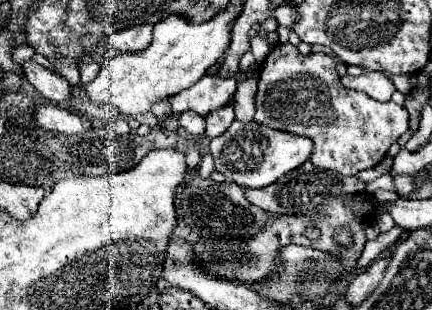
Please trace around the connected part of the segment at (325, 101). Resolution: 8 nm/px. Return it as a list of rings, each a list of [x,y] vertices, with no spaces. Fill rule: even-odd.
[[[291,43],[275,45],[263,61],[255,109],[255,121],[261,125],[311,137],[315,143],[311,163],[321,169],[339,171],[341,175],[355,175],[357,171],[375,167],[399,135],[409,129],[405,107],[393,101],[381,103],[361,91],[345,89],[333,57],[327,53],[301,55]]]

